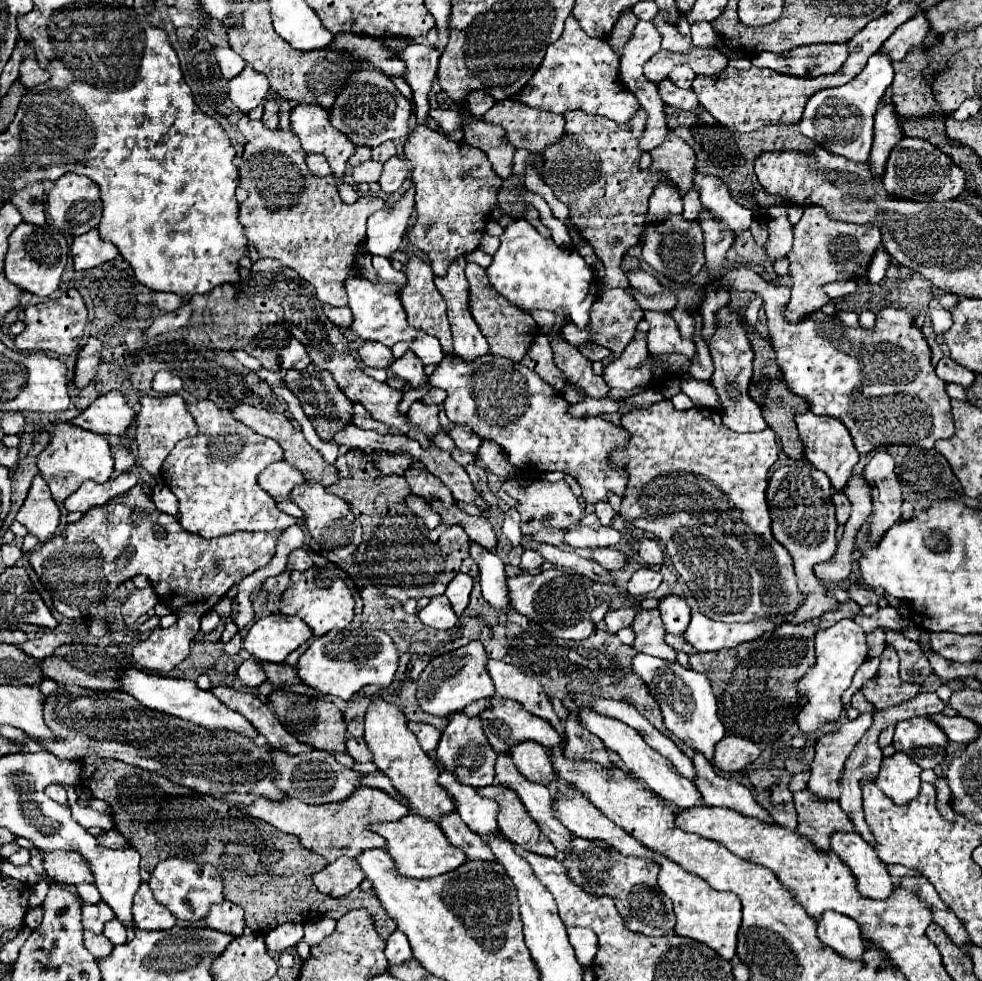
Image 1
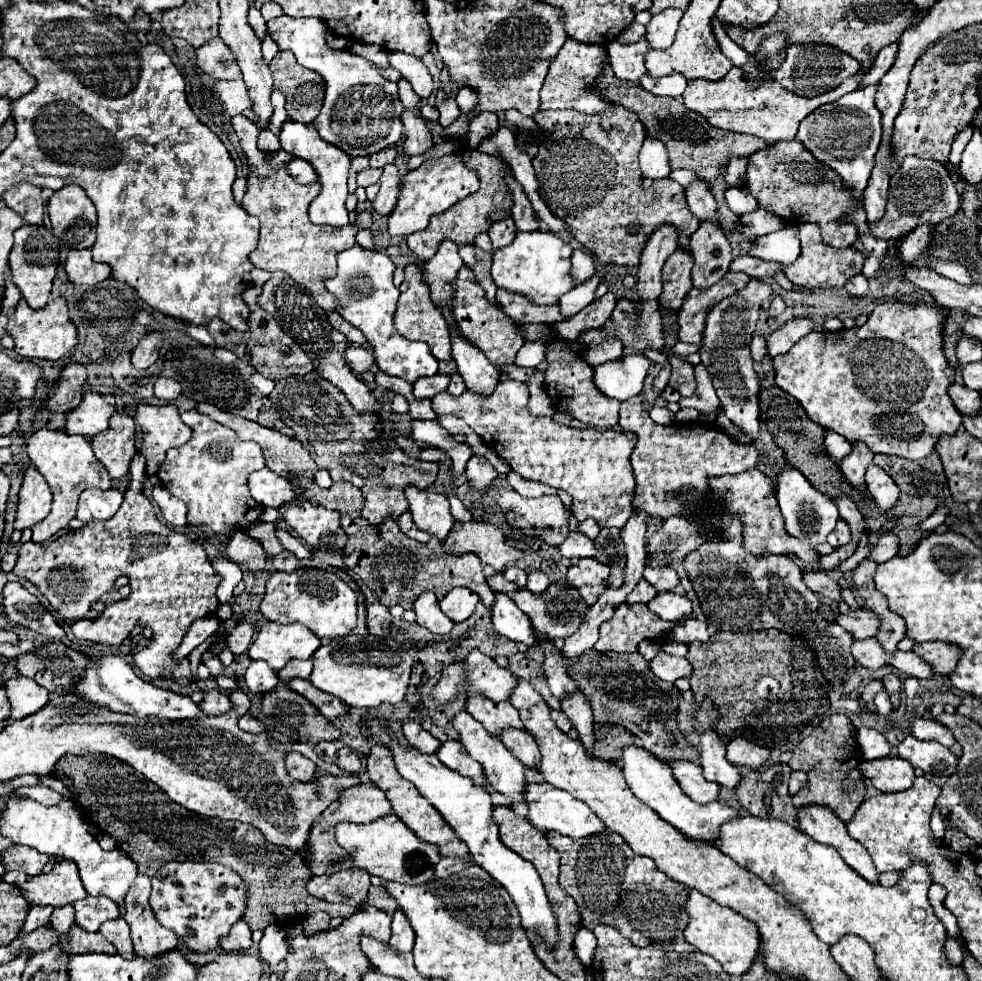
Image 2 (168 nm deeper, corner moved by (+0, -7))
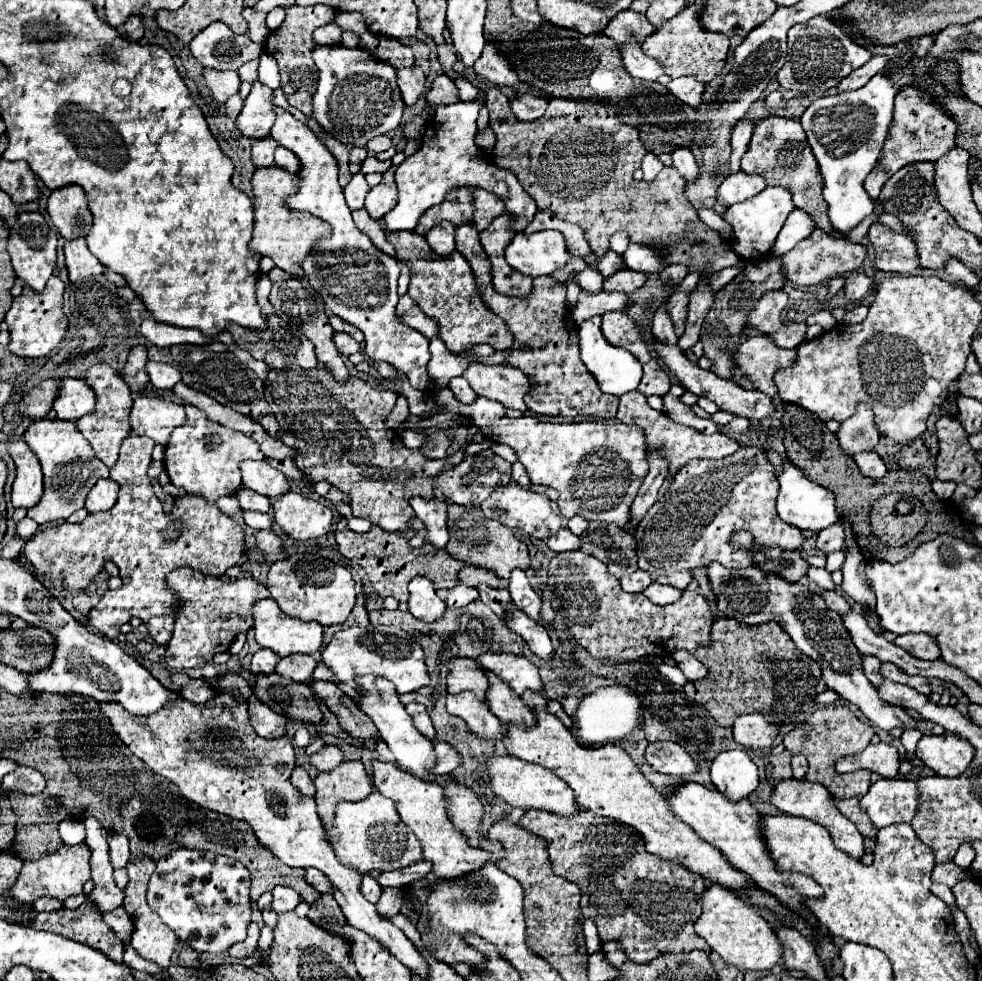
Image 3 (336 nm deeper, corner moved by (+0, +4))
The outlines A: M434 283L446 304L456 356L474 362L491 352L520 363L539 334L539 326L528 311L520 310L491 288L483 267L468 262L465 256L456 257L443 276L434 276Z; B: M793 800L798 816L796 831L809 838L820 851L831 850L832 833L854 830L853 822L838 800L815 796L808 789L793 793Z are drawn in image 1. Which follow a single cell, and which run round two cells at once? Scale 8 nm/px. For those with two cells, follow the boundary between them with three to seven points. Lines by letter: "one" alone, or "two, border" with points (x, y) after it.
A: two, border (467, 261), (463, 272), (467, 281), (468, 310), (486, 340), (490, 351)
B: one

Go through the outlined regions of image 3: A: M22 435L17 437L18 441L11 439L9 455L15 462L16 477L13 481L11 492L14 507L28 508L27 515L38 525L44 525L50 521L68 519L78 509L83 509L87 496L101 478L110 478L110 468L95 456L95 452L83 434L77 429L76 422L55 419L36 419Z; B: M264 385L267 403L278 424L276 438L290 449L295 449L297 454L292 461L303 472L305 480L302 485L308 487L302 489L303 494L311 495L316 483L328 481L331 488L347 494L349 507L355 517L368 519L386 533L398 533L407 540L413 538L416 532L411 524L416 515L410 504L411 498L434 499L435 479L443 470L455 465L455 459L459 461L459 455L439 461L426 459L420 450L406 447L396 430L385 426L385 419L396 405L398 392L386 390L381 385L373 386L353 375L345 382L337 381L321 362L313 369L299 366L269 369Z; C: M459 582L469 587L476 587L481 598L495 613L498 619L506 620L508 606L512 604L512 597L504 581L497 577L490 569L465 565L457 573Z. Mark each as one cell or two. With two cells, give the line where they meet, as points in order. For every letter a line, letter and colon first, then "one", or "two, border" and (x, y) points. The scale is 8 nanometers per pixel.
A: two, border (20, 436), (36, 456), (43, 477), (42, 494), (36, 503), (28, 508)
B: one
C: two, border (503, 586), (492, 587), (482, 584), (476, 587)

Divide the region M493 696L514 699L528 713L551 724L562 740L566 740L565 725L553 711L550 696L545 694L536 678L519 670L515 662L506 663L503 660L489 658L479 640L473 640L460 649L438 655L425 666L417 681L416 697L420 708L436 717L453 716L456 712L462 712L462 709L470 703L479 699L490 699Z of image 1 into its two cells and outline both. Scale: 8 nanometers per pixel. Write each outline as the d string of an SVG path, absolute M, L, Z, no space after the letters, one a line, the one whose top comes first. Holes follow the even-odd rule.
M473 640L460 649L438 655L425 666L417 681L416 697L420 708L436 717L453 716L479 699L496 696L487 663L489 656L481 641Z
M489 658L487 669L495 686L496 696L514 699L528 713L551 724L562 740L566 740L565 725L553 711L550 696L545 694L542 685L535 677L528 676L519 670L515 662L506 663L498 659Z

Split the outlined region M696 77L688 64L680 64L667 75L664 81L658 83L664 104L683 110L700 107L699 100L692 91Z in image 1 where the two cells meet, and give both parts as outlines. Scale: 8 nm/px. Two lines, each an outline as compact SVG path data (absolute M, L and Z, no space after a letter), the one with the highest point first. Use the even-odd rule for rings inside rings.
M680 64L667 75L667 79L683 90L692 90L692 84L696 77L693 69L688 64Z
M667 78L658 83L658 85L664 104L683 110L700 107L699 100L697 100L694 91L680 89Z

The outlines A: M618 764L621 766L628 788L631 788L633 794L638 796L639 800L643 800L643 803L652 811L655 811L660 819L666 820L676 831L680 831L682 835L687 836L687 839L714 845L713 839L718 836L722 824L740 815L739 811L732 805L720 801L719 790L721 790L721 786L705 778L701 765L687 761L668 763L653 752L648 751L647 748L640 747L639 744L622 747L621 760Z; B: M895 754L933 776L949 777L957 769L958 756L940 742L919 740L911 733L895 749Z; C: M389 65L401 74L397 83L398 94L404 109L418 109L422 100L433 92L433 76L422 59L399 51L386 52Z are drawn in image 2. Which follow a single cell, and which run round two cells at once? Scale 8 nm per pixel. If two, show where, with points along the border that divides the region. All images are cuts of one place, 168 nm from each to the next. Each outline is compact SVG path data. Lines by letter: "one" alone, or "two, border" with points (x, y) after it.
A: two, border (670, 763), (671, 774), (679, 786), (692, 799), (701, 804), (715, 800), (719, 801)
B: one
C: two, border (401, 79), (403, 78), (423, 99)

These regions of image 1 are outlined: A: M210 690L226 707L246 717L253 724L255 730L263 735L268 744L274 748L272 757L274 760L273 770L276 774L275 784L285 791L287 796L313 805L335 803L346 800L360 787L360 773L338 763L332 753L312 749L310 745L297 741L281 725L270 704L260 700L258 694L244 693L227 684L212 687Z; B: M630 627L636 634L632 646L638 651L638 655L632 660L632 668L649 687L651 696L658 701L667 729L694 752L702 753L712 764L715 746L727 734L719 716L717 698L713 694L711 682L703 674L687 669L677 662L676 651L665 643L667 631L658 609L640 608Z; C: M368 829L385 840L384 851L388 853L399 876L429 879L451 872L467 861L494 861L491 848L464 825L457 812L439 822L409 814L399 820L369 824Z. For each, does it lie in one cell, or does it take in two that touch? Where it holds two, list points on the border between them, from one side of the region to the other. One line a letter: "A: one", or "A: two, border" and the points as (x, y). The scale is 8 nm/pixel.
A: two, border (274, 749), (285, 750), (291, 754), (299, 754), (312, 749)
B: two, border (638, 653), (644, 652), (668, 660), (671, 663), (676, 662)
C: two, border (438, 822), (438, 826), (444, 836), (467, 860)

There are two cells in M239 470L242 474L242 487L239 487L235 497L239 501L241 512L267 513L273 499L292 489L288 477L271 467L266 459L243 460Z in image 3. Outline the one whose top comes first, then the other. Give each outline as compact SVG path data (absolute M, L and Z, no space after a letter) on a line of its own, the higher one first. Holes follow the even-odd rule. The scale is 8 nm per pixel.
M266 459L243 460L239 470L242 474L242 486L260 493L264 498L273 500L292 489L288 477L271 467Z
M244 486L239 487L237 493L235 493L235 497L239 501L241 512L257 511L267 513L272 504L272 499L264 498L260 493L252 491L248 487Z

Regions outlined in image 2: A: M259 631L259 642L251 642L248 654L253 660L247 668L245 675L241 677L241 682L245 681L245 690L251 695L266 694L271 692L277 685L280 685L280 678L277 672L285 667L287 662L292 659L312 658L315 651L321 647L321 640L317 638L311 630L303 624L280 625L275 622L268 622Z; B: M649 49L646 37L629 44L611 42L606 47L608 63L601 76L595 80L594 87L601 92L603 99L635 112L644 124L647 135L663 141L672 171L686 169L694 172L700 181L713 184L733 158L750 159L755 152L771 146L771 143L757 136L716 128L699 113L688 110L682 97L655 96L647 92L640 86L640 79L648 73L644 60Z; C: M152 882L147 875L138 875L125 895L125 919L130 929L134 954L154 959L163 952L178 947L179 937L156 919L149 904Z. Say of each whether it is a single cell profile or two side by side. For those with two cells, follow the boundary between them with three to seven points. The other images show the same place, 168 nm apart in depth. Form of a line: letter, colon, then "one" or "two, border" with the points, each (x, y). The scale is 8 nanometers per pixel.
A: two, border (253, 661), (263, 660), (276, 672)
B: two, border (609, 63), (612, 71), (618, 77), (639, 84)
C: one

